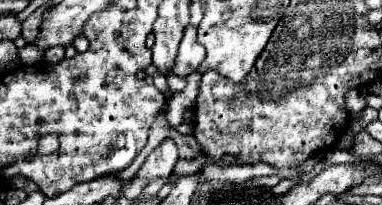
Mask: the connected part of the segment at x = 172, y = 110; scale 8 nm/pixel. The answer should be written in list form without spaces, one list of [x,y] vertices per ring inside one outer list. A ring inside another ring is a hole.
[[[200,73],[190,75],[190,77],[188,77],[188,83],[186,83],[186,89],[184,89],[182,93],[176,93],[176,95],[168,101],[166,119],[168,119],[168,123],[170,123],[170,129],[176,129],[176,127],[182,123],[184,111],[196,103],[198,83],[200,83]]]

